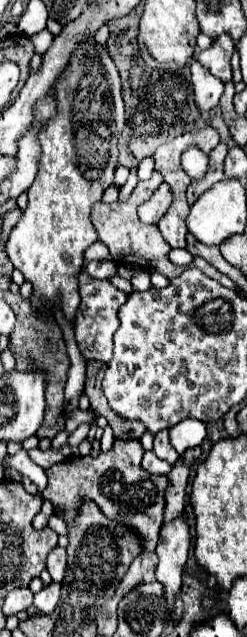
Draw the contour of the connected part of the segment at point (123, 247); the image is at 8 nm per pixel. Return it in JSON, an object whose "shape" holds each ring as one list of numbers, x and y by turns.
{"shape":[[154,172,150,180,146,182,138,182,136,188,132,190,130,198,126,202,112,202,112,204,104,204,104,202,96,202,92,206,92,224,98,232,98,240,102,244,106,244,110,256,114,258,114,262,118,264,136,264,136,266,142,266,142,268,152,268,152,270,158,270,162,272,168,280,180,276,184,272,184,266,176,266,168,260,168,252,170,252,170,246,164,242,164,238,160,236,160,230,158,226,152,226,152,224,144,224,140,222,138,214,136,214,136,208,146,202,154,190,164,182,164,178]]}

